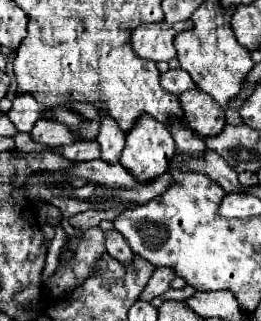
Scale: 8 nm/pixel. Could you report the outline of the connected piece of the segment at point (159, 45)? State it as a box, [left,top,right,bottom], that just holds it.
[132,21,192,61]

